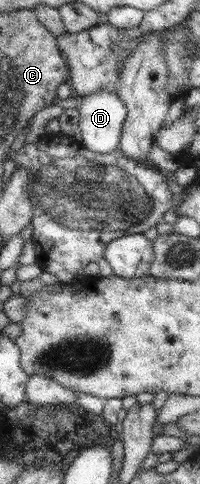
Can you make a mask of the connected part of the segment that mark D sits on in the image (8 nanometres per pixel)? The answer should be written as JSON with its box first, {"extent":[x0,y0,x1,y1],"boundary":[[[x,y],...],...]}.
{"extent":[78,88,126,155],"boundary":[[[101,88],[80,96],[78,128],[81,144],[88,151],[107,155],[113,153],[121,141],[126,106],[117,93]]]}

